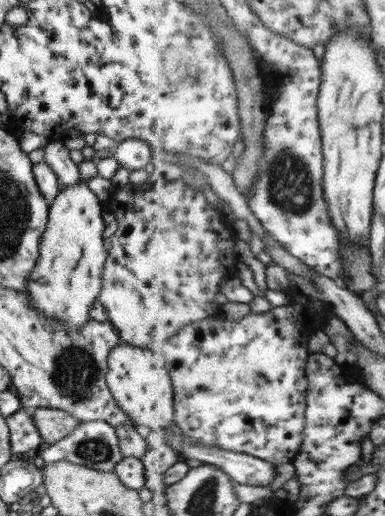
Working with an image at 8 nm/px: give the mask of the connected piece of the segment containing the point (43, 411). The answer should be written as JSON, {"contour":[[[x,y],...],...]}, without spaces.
{"contour":[[[36,408],[28,411],[43,443],[53,444],[69,434],[79,420],[68,412],[54,408]]]}

